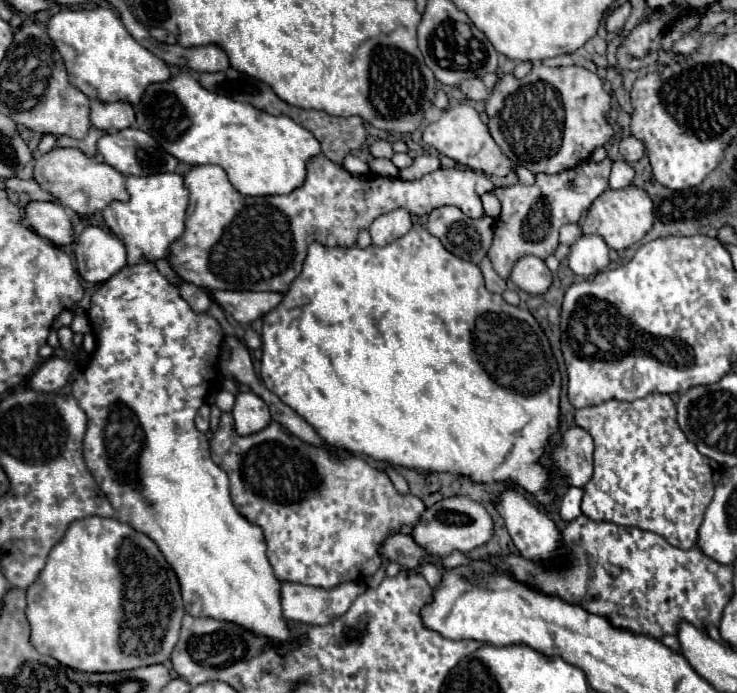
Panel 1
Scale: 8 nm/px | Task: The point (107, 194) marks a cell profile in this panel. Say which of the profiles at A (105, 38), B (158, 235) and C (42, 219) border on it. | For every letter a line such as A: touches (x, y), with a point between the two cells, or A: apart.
A: apart
B: touches (118, 199)
C: touches (63, 206)

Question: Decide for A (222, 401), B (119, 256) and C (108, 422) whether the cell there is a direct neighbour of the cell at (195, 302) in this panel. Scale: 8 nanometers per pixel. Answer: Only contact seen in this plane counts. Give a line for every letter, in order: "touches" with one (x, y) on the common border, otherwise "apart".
A: apart
B: apart
C: touches (187, 302)

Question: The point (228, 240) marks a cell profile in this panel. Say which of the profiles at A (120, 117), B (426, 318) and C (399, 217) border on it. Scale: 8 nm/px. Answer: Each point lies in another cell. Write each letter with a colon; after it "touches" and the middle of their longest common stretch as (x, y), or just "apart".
A: apart
B: touches (306, 255)
C: touches (391, 211)

